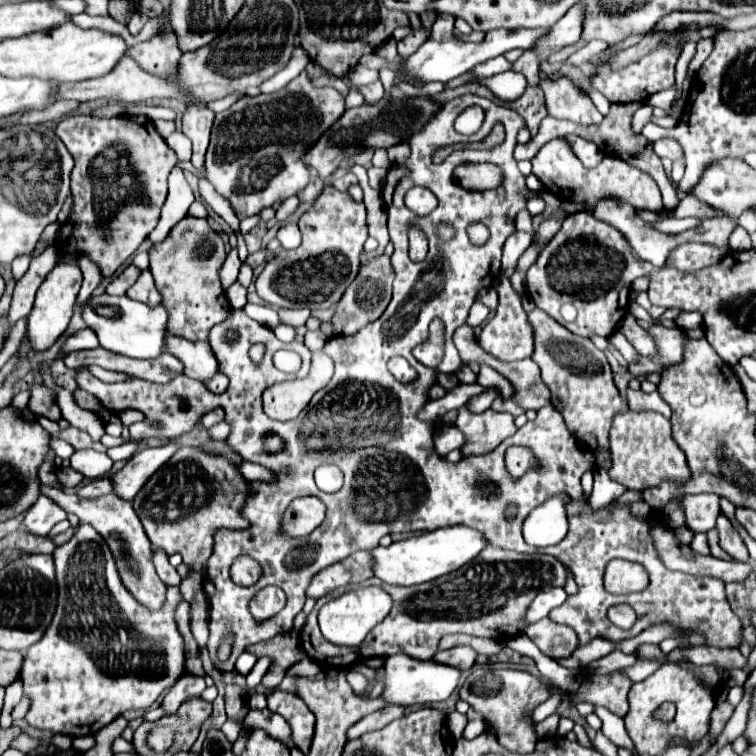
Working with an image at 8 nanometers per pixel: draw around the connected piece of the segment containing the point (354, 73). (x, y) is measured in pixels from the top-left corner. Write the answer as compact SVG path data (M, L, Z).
M358 65L356 66L356 68L354 68L354 70L350 70L349 78L354 84L354 86L357 87L364 82L372 82L373 80L379 80L379 72Z

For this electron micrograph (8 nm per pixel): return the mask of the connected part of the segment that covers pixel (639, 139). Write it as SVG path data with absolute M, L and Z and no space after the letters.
M632 102L632 104L616 104L616 106L612 106L612 112L604 118L602 124L598 124L598 126L580 126L580 128L578 128L578 134L580 134L582 138L594 142L594 144L600 148L602 154L606 154L606 156L618 156L618 158L630 162L632 166L640 168L642 172L650 174L650 176L654 178L654 182L658 184L660 192L662 192L664 206L666 206L668 210L674 210L674 206L680 202L680 198L678 198L676 186L672 184L672 180L670 180L670 178L666 176L666 172L664 172L662 160L654 154L652 144L650 144L644 136L634 136L632 130L630 130L632 114L634 114L640 106L642 106L642 104L638 104L638 102Z

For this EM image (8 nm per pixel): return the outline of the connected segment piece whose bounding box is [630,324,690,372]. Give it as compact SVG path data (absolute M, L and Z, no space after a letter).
M652 324L648 330L656 344L654 356L640 356L630 364L632 372L662 372L668 366L682 362L686 342L690 340L682 328L664 328L662 324Z

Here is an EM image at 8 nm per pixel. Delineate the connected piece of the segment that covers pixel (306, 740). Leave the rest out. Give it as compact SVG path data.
M272 690L266 698L268 698L268 710L284 716L284 720L292 728L294 746L306 754L314 734L314 714L308 710L302 698L298 698L292 692Z

